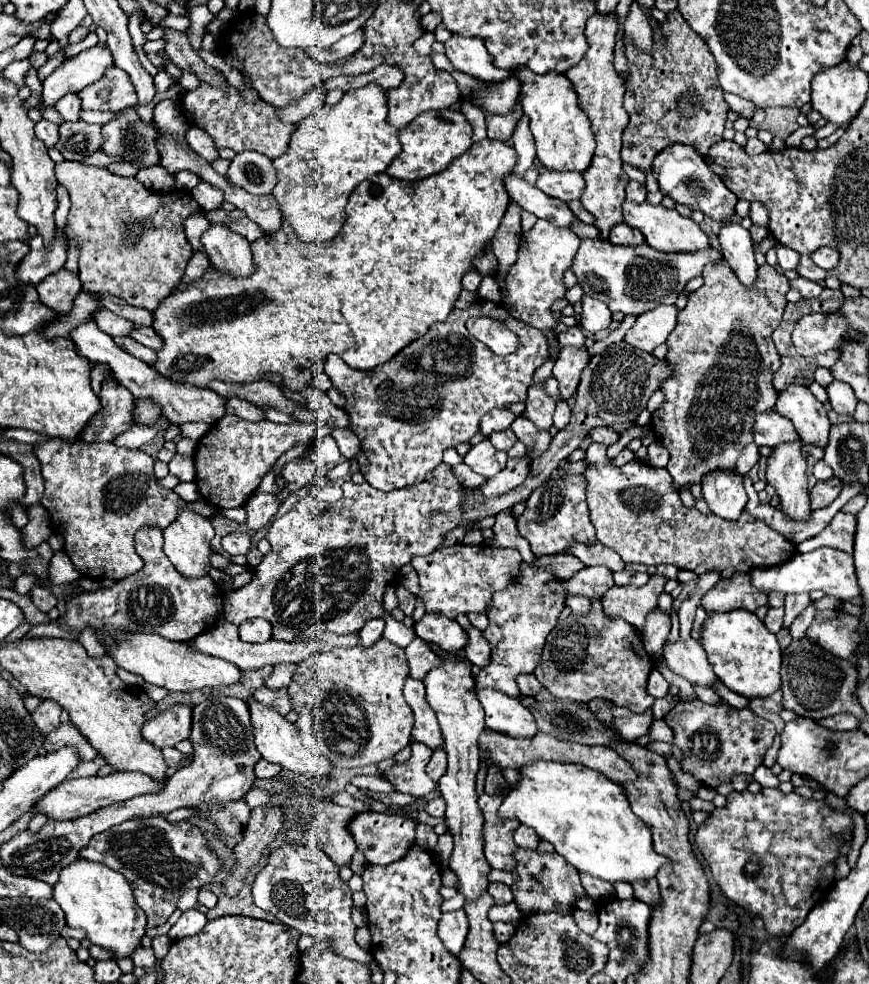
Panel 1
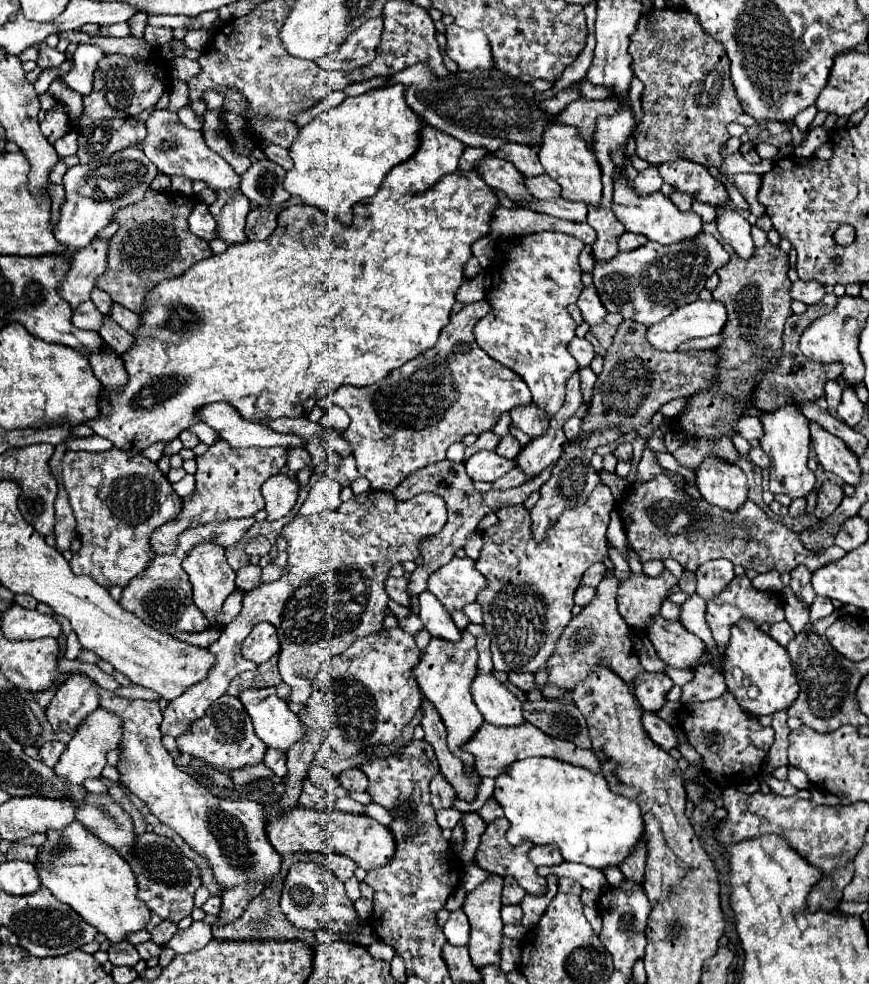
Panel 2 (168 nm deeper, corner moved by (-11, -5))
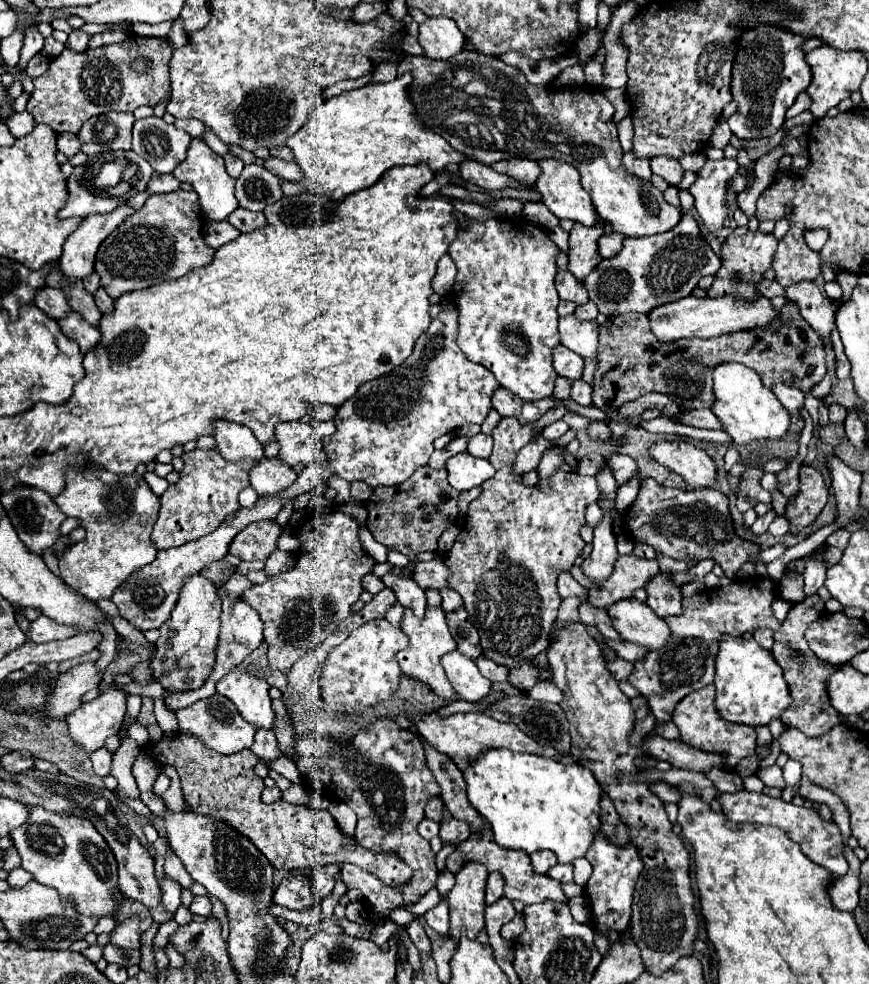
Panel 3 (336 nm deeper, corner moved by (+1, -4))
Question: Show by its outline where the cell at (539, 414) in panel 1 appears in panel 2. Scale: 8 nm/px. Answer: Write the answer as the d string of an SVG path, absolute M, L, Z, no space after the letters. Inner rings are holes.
M536 232L500 244L496 262L488 270L488 274L492 276L492 288L488 290L486 300L492 304L492 312L474 326L474 336L480 348L490 358L514 370L518 376L524 378L524 382L528 382L534 404L544 410L548 418L552 418L564 404L566 380L578 368L576 360L568 352L568 342L576 336L576 322L566 312L566 306L574 304L584 288L580 280L582 270L578 266L582 248L584 244L578 238L560 232Z

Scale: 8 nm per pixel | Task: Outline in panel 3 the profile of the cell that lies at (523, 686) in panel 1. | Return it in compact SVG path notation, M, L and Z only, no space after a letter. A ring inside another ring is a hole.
M480 655L478 659L474 659L474 663L478 665L480 673L482 673L484 677L488 677L490 681L506 681L506 679L508 679L508 669L506 669L504 665L494 663L492 659L488 659L488 657L484 657L484 655Z

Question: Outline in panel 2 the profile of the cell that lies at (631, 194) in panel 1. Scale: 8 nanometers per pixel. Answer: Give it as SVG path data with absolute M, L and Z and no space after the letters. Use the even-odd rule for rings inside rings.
M650 166L648 170L640 172L638 178L632 182L636 194L640 196L648 196L648 194L654 194L654 192L660 192L660 186L662 186L662 178L658 174L658 170L654 166Z

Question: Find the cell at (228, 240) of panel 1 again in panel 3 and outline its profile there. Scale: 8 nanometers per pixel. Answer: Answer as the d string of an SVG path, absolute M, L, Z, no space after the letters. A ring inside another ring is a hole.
M192 139L186 159L174 169L174 177L194 187L194 191L200 195L200 207L204 217L212 221L224 221L232 211L238 209L238 201L234 197L234 179L228 177L224 169L224 159L216 155L202 139Z

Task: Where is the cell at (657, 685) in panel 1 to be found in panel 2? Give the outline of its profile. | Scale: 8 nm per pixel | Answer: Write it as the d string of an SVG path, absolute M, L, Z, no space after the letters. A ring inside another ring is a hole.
M650 674L644 678L636 678L636 698L644 710L660 710L666 704L666 694L674 686L674 682L666 674Z

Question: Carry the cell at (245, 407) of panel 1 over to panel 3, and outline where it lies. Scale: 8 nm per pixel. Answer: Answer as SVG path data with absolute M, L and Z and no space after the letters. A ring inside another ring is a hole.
M292 421L292 423L280 423L276 425L276 439L282 447L282 459L294 467L296 463L312 463L322 453L322 441L320 445L314 439L314 427L304 421Z

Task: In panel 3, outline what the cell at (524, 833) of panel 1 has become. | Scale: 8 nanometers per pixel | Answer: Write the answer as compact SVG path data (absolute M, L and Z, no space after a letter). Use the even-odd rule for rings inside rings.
M536 851L536 853L530 855L530 861L532 861L534 871L536 873L542 873L542 875L546 875L548 869L552 869L558 863L556 855L552 855L550 851Z

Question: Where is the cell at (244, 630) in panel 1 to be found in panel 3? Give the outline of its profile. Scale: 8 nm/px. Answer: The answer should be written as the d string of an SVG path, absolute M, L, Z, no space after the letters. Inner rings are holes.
M232 569L232 571L226 571L224 575L224 579L222 581L218 581L216 583L216 591L218 591L218 597L222 599L222 633L220 633L220 645L218 645L218 661L216 661L216 667L214 667L214 673L210 675L210 679L206 681L206 685L204 687L200 687L198 691L188 691L188 693L170 693L170 695L166 695L166 699L164 699L164 703L166 703L166 709L170 709L170 711L178 711L178 709L184 709L184 707L188 707L188 705L192 705L194 701L196 701L196 697L212 697L212 693L216 693L216 689L214 689L214 685L216 685L216 681L220 681L226 673L230 673L236 665L240 665L262 641L264 641L264 637L262 637L262 621L260 621L260 617L254 613L254 609L250 607L250 605L246 605L242 599L232 599L228 593L226 593L226 589L224 589L224 583L226 583L226 579L230 579L232 575L236 573L236 569Z

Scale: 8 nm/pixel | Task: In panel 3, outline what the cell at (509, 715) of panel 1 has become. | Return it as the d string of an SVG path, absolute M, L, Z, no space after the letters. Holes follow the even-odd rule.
M450 651L440 659L448 681L460 693L466 701L474 703L484 699L490 693L490 681L482 677L482 673L476 669L476 663L468 657L464 657L460 651Z

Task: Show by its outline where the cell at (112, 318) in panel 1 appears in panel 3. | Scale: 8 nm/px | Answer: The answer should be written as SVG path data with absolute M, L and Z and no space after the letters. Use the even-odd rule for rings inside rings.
M42 287L38 293L36 293L36 299L34 299L34 305L40 307L46 315L50 315L52 319L60 319L60 317L66 317L68 311L70 311L70 305L68 305L68 299L64 293L60 293L58 289L52 289L52 287Z

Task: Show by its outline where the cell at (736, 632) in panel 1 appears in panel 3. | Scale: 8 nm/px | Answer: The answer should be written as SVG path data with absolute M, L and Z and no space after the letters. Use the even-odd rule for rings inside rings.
M742 637L720 639L720 653L716 659L716 709L726 721L758 727L768 725L772 719L780 719L780 715L792 703L788 685L784 681L784 673L772 653L760 649L756 641L746 641Z

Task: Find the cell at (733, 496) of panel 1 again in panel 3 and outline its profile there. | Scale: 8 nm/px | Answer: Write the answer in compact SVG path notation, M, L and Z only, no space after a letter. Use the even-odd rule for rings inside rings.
M660 441L650 447L650 455L656 463L666 465L670 471L678 473L690 487L702 489L716 481L714 461L696 445L688 441Z

